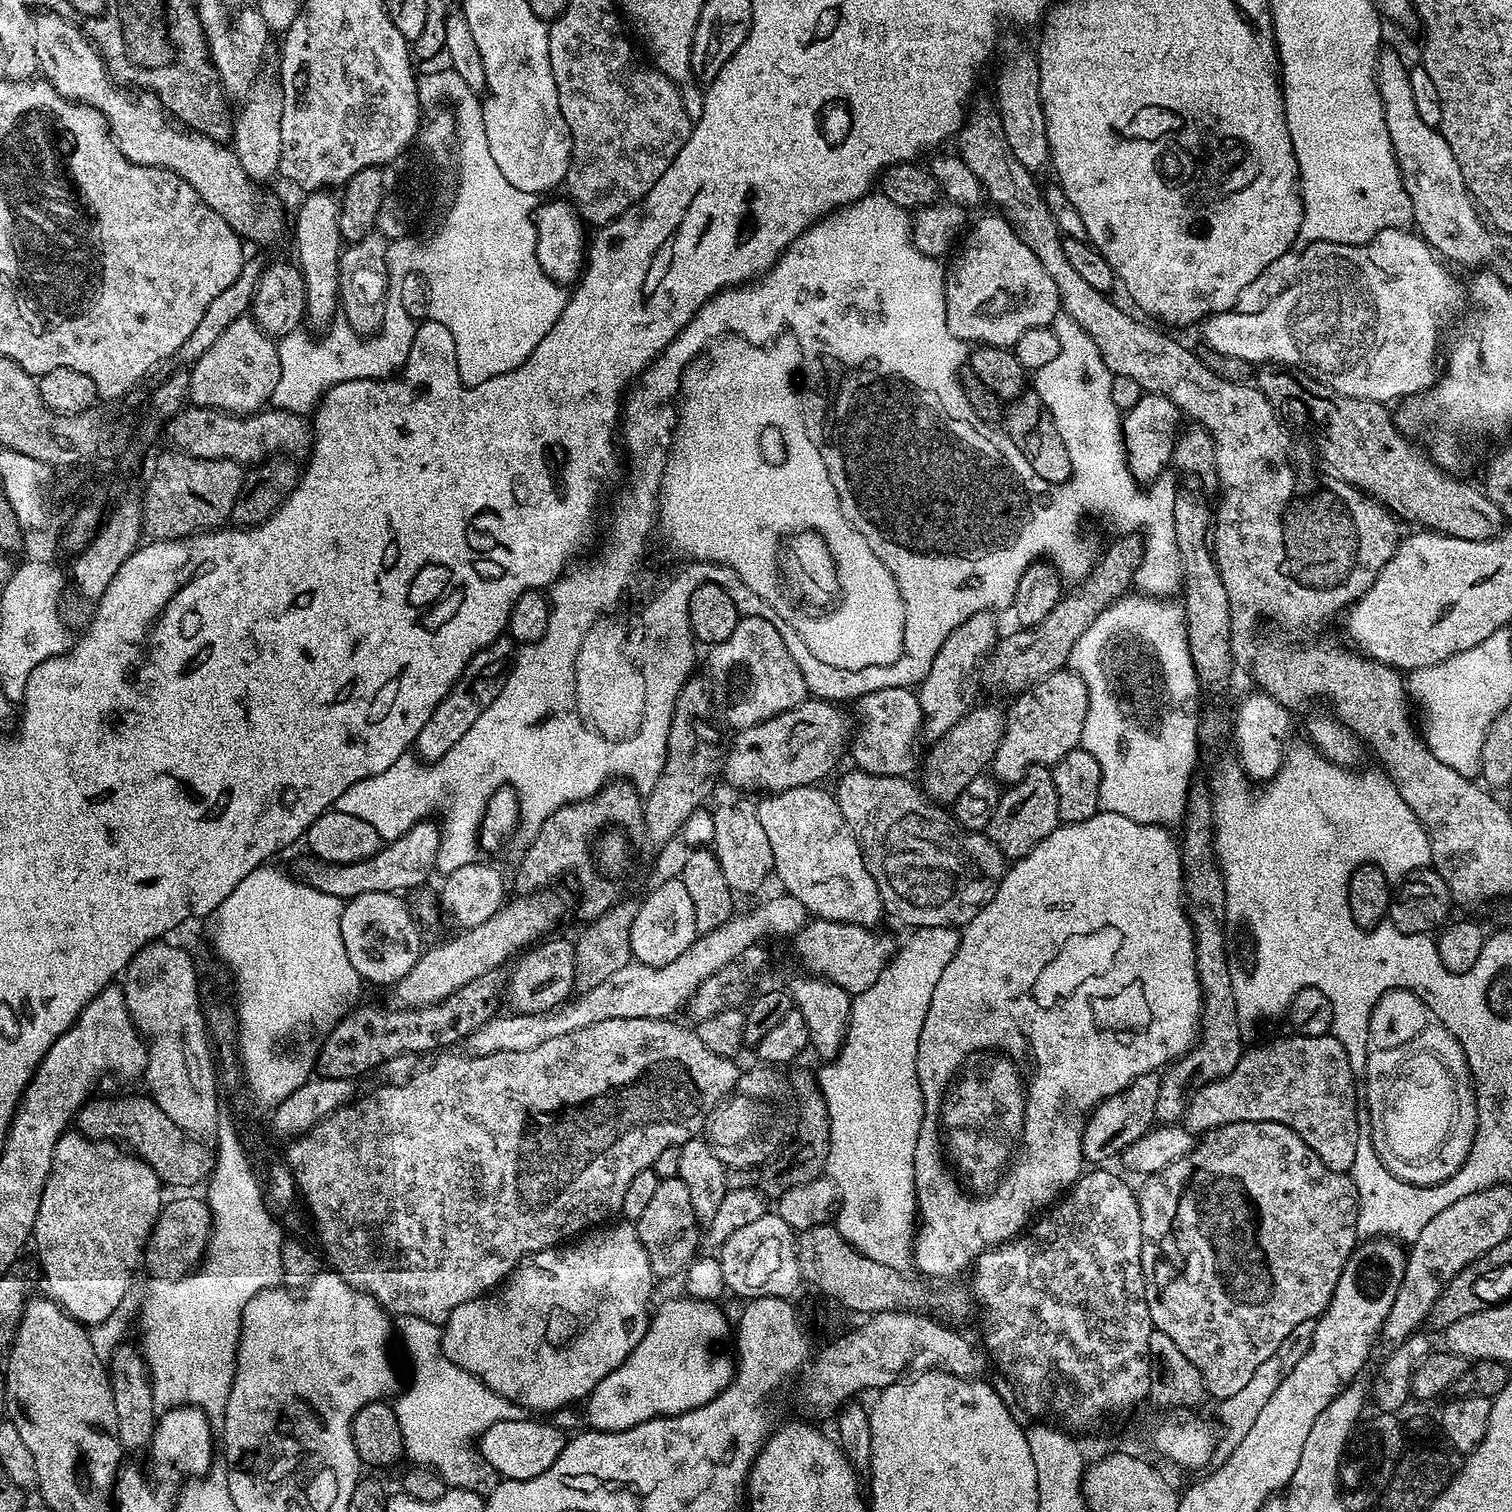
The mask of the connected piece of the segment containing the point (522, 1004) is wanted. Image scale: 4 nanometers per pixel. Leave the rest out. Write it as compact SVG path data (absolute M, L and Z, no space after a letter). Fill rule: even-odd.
M560 938L545 939L530 949L527 949L516 961L509 980L506 980L506 1000L508 1000L515 1013L542 1013L551 1012L562 1006L572 995L576 980L576 950L573 941Z

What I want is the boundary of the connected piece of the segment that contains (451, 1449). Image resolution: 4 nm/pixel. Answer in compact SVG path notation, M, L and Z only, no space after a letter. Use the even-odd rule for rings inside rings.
M401 1316L398 1320L398 1340L399 1336L401 1342L404 1343L405 1350L408 1351L409 1358L412 1359L413 1372L412 1385L404 1393L401 1391L394 1400L398 1424L402 1426L407 1459L410 1458L409 1461L415 1462L417 1465L428 1465L430 1468L435 1468L448 1486L469 1488L471 1492L487 1497L490 1491L490 1484L487 1484L487 1480L488 1476L493 1475L493 1470L480 1456L473 1441L479 1438L487 1428L494 1426L494 1422L525 1419L526 1410L522 1405L507 1400L506 1397L490 1390L474 1374L470 1374L454 1362L450 1362L450 1358L444 1353L442 1332L437 1325L426 1322L422 1318Z

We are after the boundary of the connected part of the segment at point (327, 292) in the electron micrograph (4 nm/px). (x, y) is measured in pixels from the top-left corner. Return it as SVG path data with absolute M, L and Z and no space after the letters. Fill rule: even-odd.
M328 190L310 192L303 197L296 212L295 263L304 277L304 314L307 323L327 326L337 319L340 303L340 254L342 239L339 232L340 205Z

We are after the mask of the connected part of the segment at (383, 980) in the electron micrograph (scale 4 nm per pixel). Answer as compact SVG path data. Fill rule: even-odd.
M375 892L356 896L344 904L340 921L346 954L361 981L394 986L406 974L410 974L422 951L422 928L403 895Z

